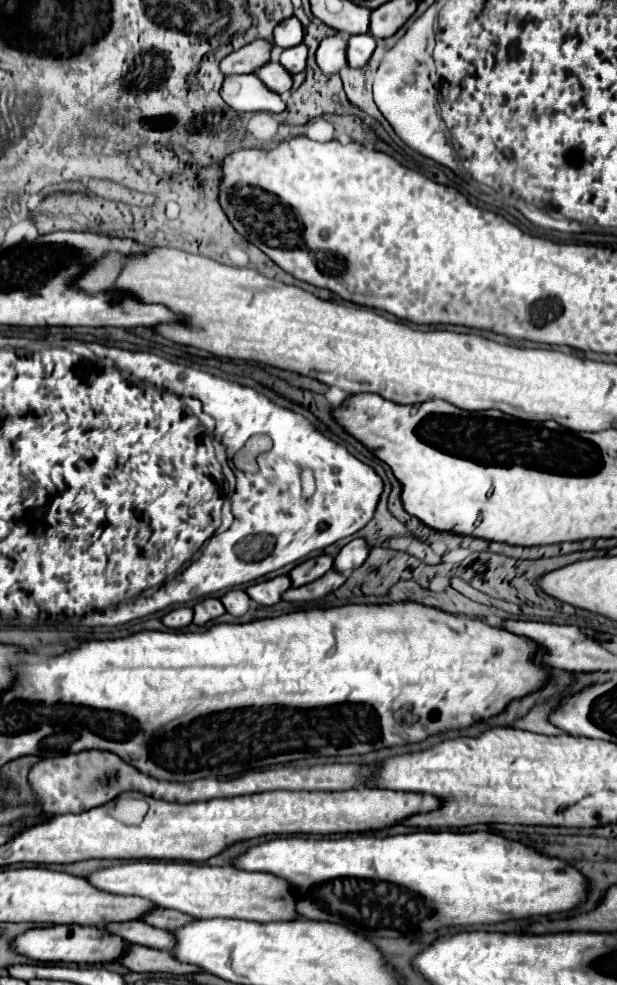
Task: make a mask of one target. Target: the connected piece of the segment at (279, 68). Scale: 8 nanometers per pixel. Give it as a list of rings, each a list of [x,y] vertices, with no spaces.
[[[268,62],[264,66],[260,66],[254,72],[272,92],[276,94],[288,94],[290,86],[292,86],[292,76],[284,70],[284,66],[280,62]]]

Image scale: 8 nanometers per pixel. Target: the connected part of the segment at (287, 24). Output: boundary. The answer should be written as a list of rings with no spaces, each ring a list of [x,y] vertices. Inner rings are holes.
[[[296,16],[280,22],[274,30],[274,42],[280,46],[280,48],[292,48],[292,46],[298,46],[302,44],[302,38],[304,38],[304,28],[300,24],[300,20]]]

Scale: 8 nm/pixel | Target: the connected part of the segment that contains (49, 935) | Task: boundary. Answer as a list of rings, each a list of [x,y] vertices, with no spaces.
[[[48,926],[32,928],[12,940],[12,950],[20,956],[38,962],[74,962],[74,964],[94,964],[112,962],[122,956],[126,942],[122,938],[112,938],[112,934],[100,934],[96,926]]]

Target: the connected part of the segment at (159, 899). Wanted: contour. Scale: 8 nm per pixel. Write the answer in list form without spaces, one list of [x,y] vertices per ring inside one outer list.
[[[134,860],[118,866],[94,870],[86,880],[110,894],[130,894],[150,900],[160,908],[172,908],[192,918],[240,918],[254,922],[294,920],[294,898],[288,894],[288,882],[264,872],[242,872],[234,866],[206,866],[192,862],[154,862]]]

